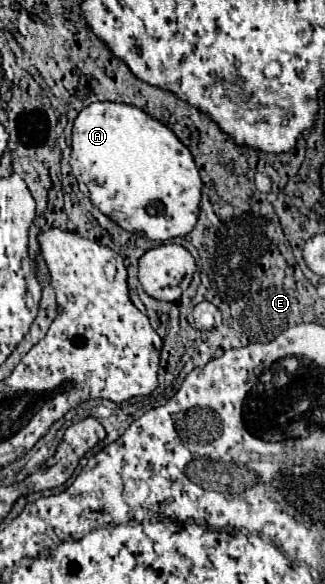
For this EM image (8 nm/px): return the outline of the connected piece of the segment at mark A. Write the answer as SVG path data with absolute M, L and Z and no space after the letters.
M97 101L79 111L71 135L71 169L87 185L91 203L129 233L139 233L153 241L169 241L187 235L197 223L201 177L191 153L171 129L133 105Z

